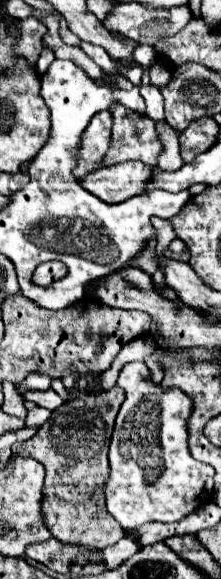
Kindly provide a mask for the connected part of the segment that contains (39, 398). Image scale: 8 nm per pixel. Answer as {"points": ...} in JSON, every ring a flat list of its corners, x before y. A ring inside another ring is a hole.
{"points":[[47,389,47,391,31,391,31,393,25,393,23,399,27,401,33,401,41,407,47,407,49,411,55,411,57,407,61,407,65,401,53,391,53,389]]}

